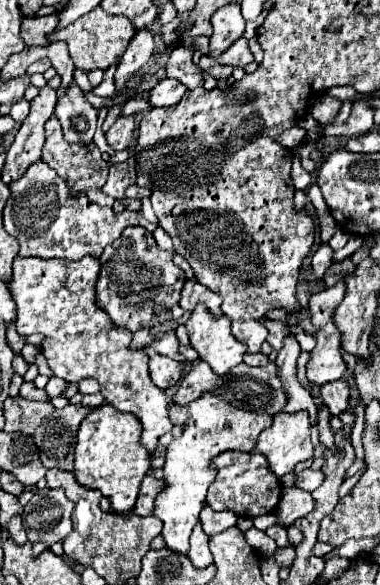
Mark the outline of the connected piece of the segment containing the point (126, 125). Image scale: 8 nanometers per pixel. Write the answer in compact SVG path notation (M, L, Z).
M133 116L127 118L117 118L117 122L109 128L109 132L105 134L109 146L119 152L119 150L127 150L133 142L133 132L135 132L135 120Z

